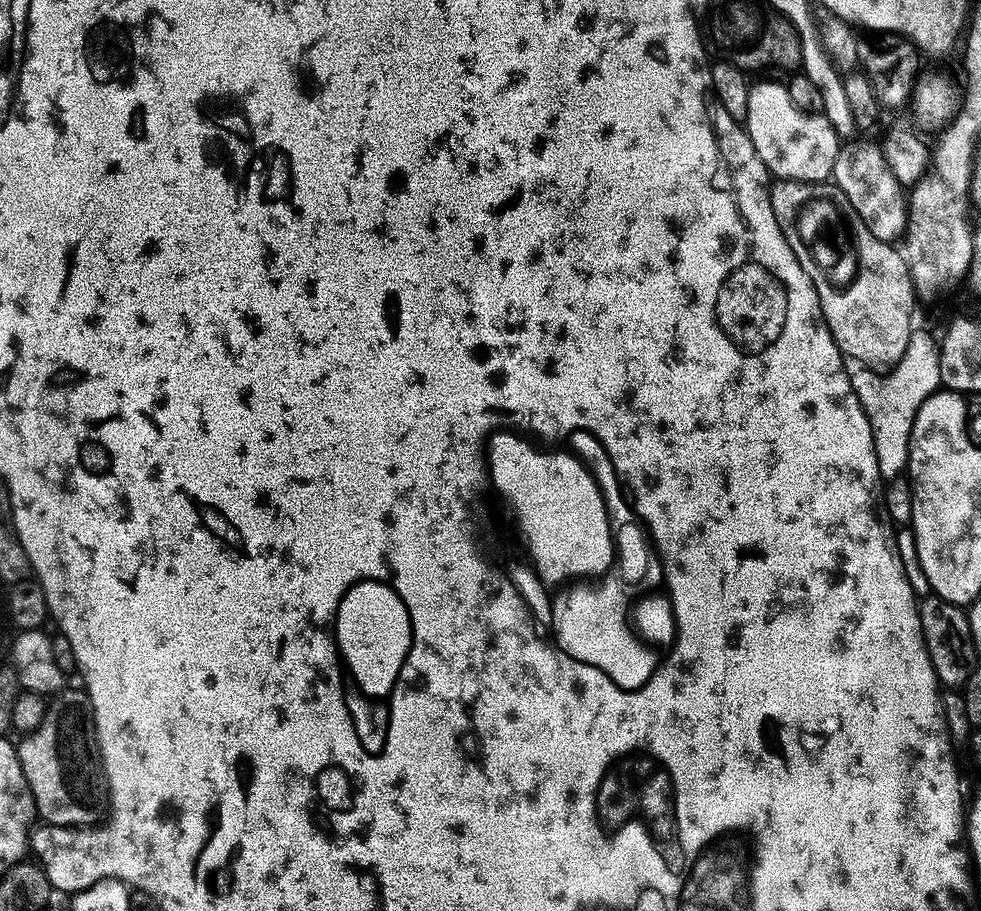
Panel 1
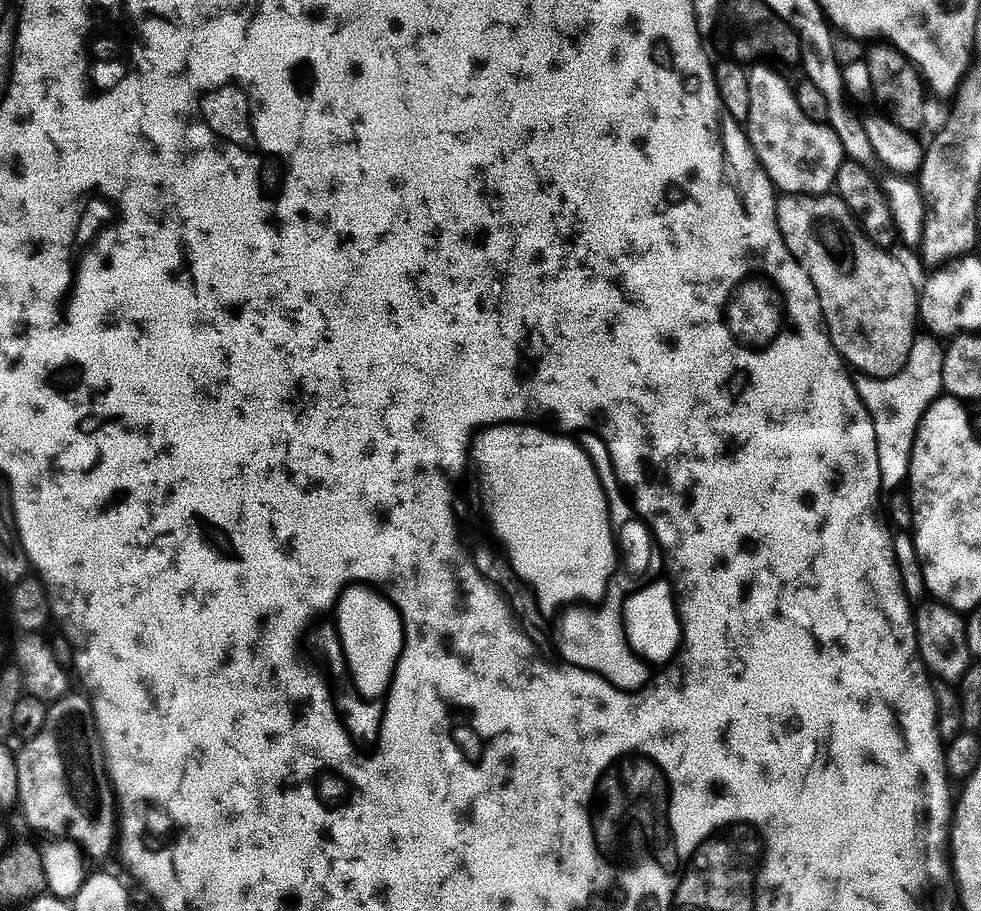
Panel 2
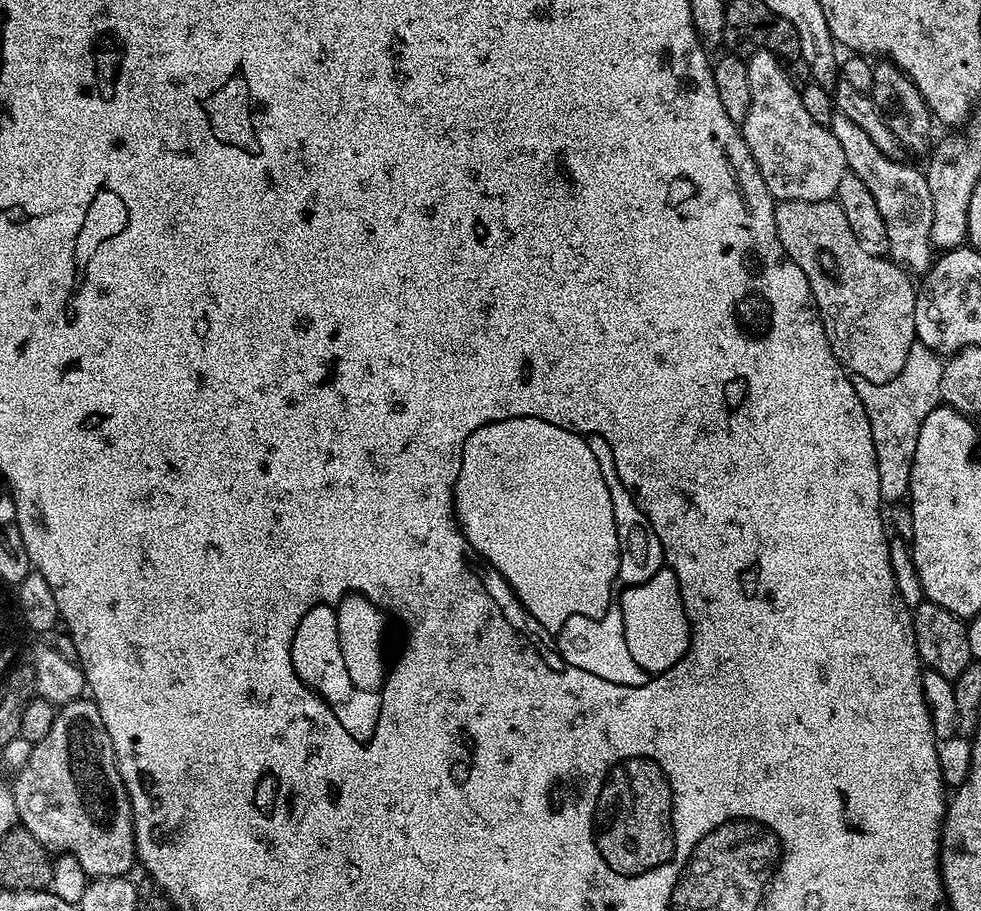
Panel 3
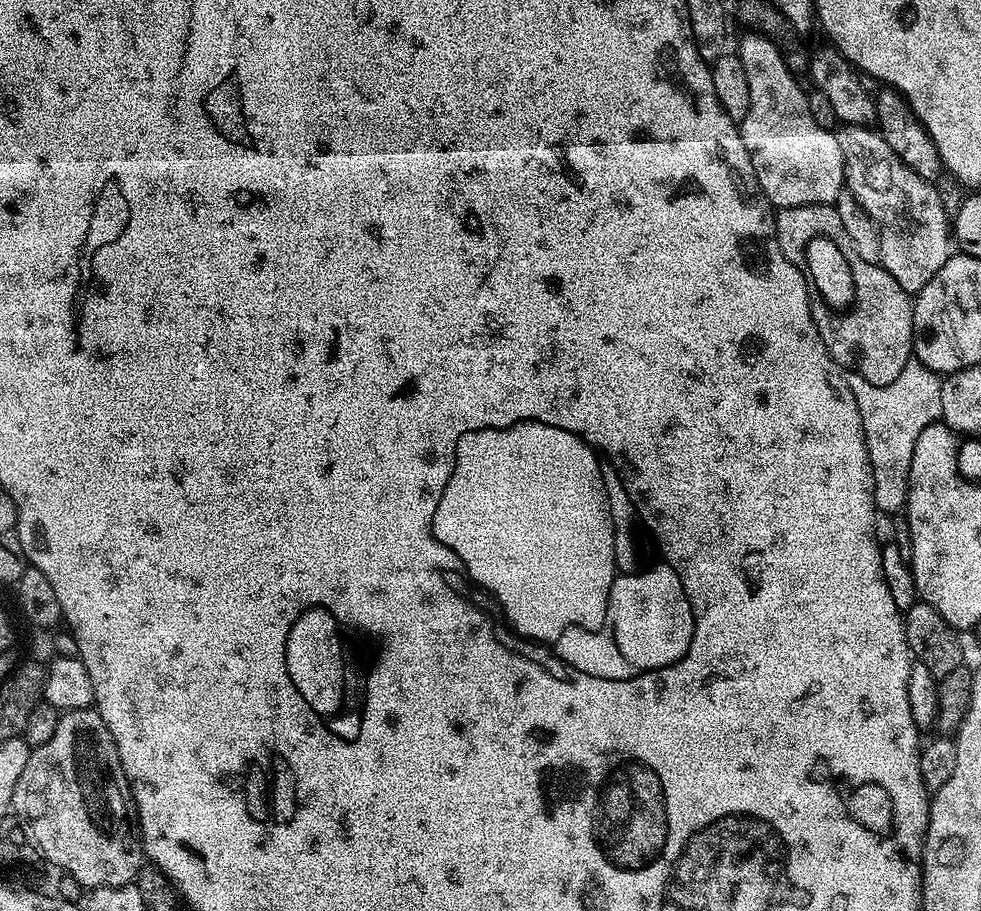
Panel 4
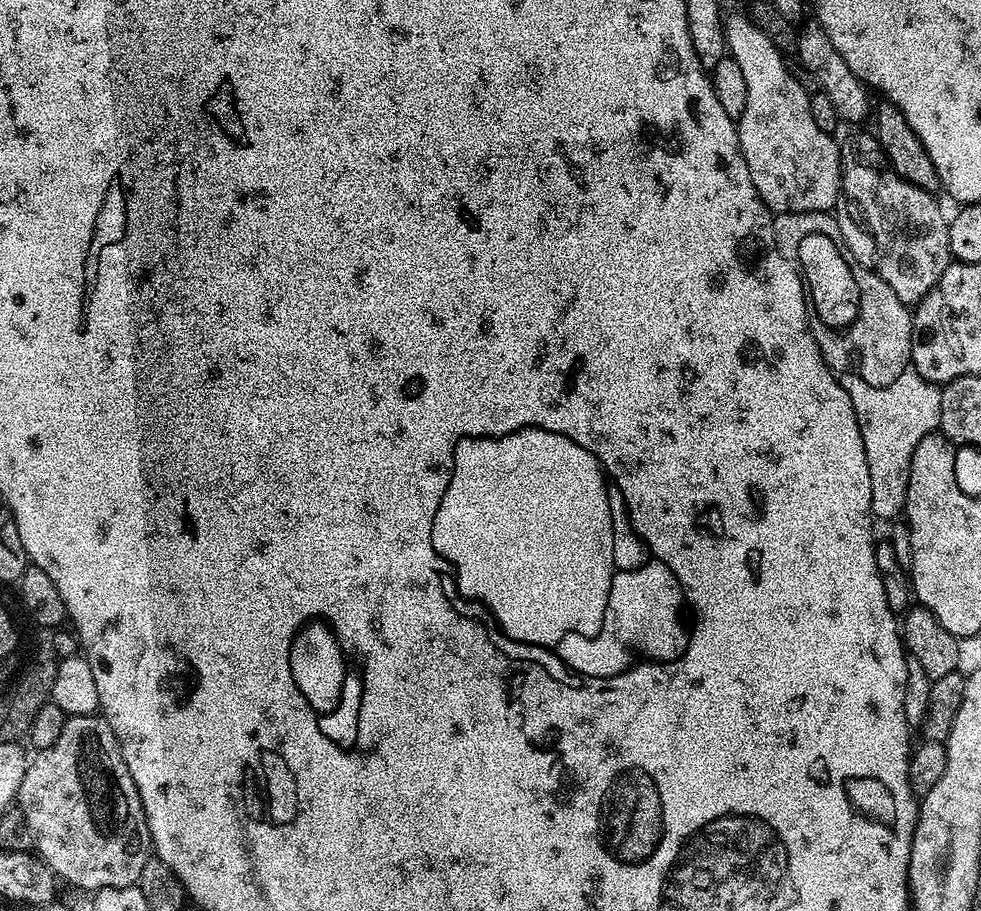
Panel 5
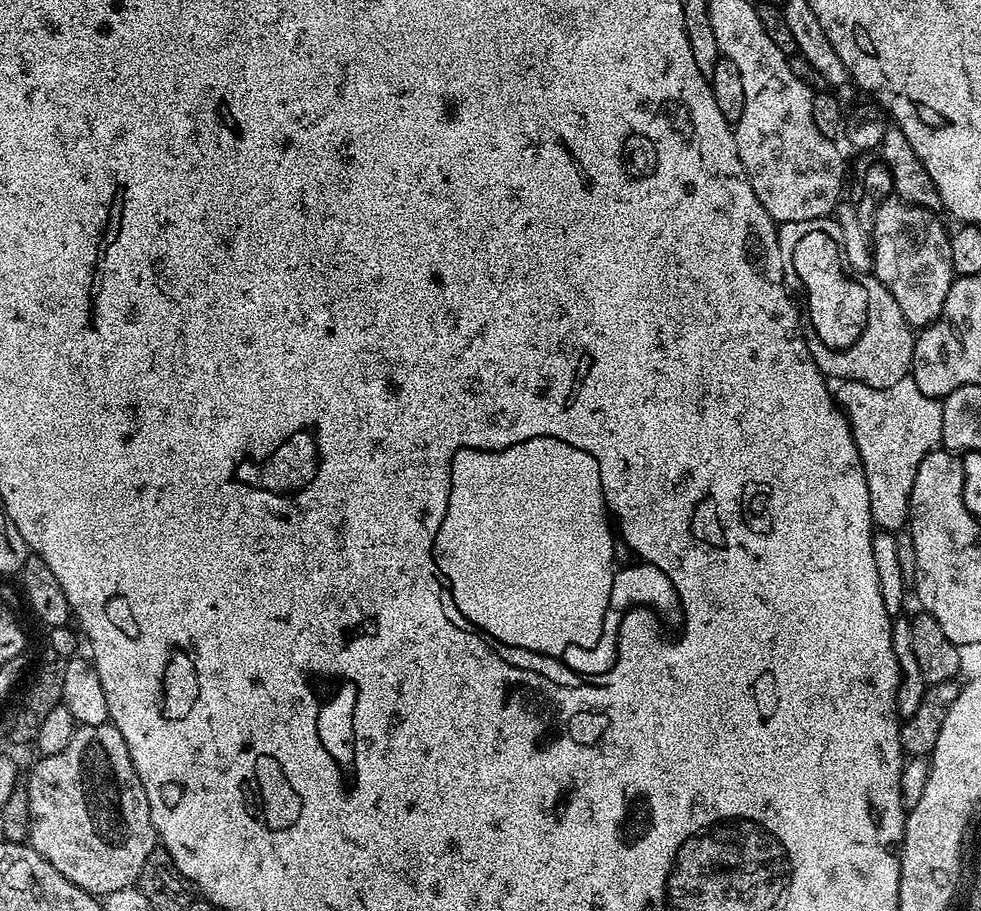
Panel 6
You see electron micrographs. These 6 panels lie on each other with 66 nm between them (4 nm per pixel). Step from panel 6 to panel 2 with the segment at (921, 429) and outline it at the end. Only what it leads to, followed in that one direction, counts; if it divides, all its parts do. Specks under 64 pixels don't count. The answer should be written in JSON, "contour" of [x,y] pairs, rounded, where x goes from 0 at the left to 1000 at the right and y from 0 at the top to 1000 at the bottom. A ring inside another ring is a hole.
{"contour":[[[936,367],[930,372],[928,389],[924,389],[924,397],[919,406],[910,413],[872,414],[873,427],[887,454],[887,463],[891,468],[891,485],[895,490],[895,516],[897,517],[897,535],[901,538],[913,538],[926,526],[928,512],[928,494],[932,490],[932,476],[936,472],[936,463],[944,454],[944,450],[959,434],[960,397],[963,379],[948,367]]]}

